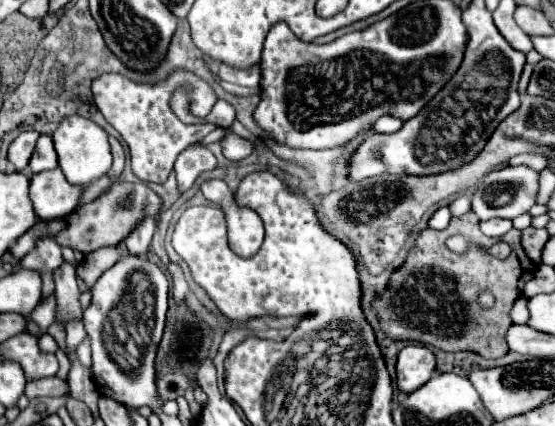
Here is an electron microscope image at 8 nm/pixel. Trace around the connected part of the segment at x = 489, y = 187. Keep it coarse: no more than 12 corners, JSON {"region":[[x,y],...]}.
{"region":[[519,165],[491,171],[471,209],[515,219],[535,205],[539,173]]}

